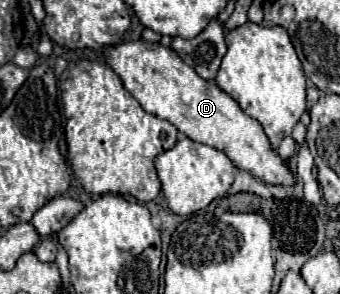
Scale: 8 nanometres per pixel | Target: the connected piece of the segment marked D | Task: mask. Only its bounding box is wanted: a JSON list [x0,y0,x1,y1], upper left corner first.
[104,39,296,185]

